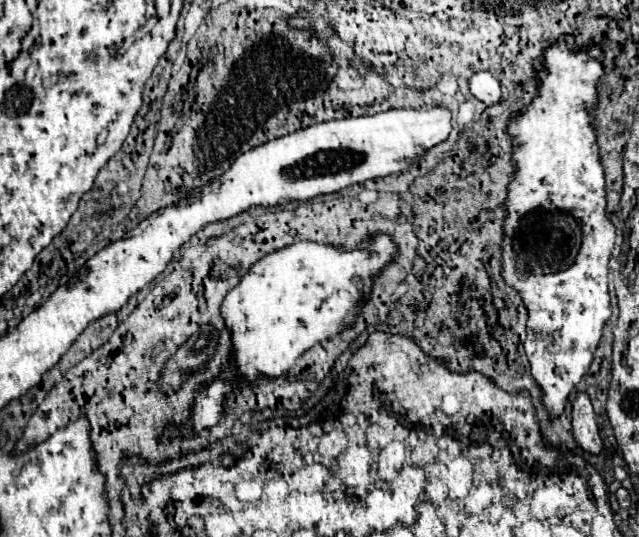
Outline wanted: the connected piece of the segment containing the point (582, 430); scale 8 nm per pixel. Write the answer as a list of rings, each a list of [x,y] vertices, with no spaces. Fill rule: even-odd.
[[[579,392],[573,402],[573,438],[577,446],[581,446],[589,454],[599,454],[603,450],[591,400],[583,392]]]

